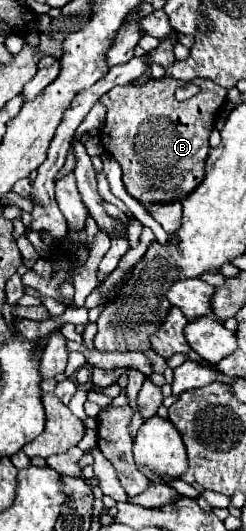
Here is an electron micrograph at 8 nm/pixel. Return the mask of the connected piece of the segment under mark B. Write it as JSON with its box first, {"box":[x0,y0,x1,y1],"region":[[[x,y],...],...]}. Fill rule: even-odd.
{"box":[98,77,226,203],"region":[[[150,77],[142,85],[134,85],[134,83],[118,85],[98,99],[106,107],[106,121],[100,133],[104,135],[102,143],[106,151],[122,165],[122,179],[126,191],[132,197],[136,197],[140,203],[152,203],[152,201],[166,203],[172,199],[182,199],[204,177],[204,161],[210,151],[208,137],[214,129],[216,113],[226,101],[226,89],[210,79],[196,79],[196,85],[200,85],[202,91],[188,101],[174,99],[174,91],[176,87],[180,87],[180,81],[172,77],[162,77],[162,79]]]}

